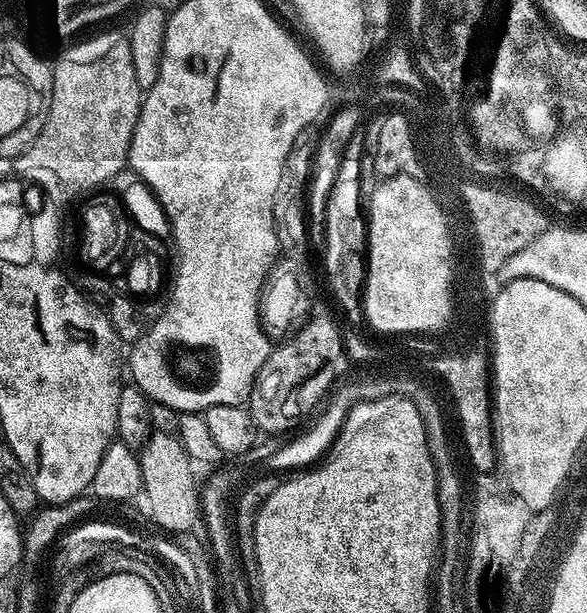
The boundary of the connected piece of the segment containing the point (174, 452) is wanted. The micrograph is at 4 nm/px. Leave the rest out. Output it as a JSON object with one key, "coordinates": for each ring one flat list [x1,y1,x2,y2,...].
{"coordinates":[[153,432,148,442,139,450,142,471,143,500,148,500,152,521,169,534,195,530,201,524,201,490,198,480,190,471,190,461,179,436]]}

